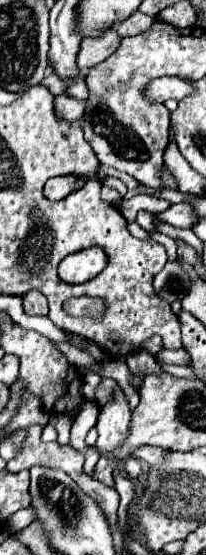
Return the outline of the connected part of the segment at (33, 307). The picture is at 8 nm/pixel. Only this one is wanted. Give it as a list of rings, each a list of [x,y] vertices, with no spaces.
[[[28,291],[24,297],[24,313],[26,315],[48,315],[46,297],[40,291]]]

